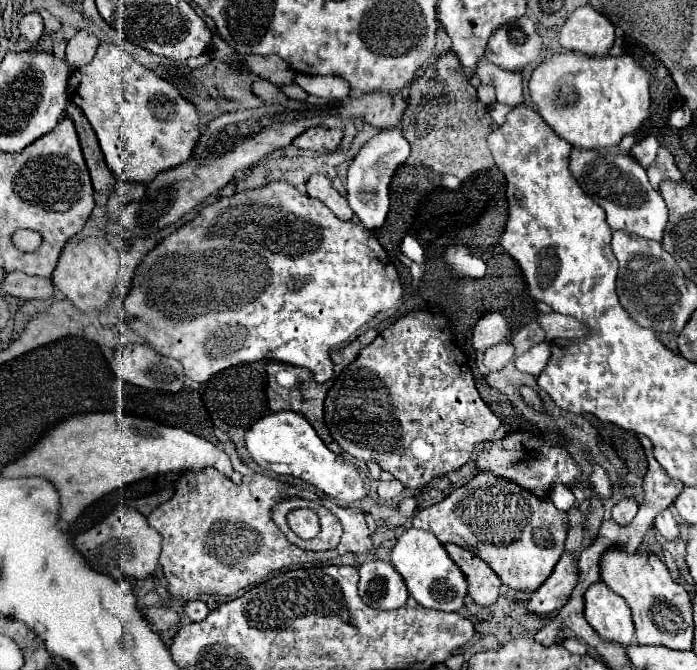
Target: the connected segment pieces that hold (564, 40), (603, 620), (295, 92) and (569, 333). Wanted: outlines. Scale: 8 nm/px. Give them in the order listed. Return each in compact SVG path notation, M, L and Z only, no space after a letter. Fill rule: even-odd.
M584 5L568 17L558 41L564 49L588 57L606 57L614 45L614 25L590 5Z
M602 581L592 583L584 593L584 615L602 639L620 645L634 643L634 623L628 603Z
M296 83L282 85L282 87L280 87L280 91L282 91L288 99L300 99L300 101L302 101L302 99L306 99L306 95L308 95L308 93L306 93L306 91L302 91Z
M554 311L538 313L538 325L544 329L548 343L554 339L572 339L572 337L582 337L588 333L588 329L580 321Z

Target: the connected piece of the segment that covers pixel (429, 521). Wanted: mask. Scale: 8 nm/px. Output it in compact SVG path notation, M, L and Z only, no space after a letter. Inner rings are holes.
M492 471L478 473L440 503L420 511L412 525L434 533L442 545L454 543L472 551L490 565L504 585L520 591L536 591L548 579L564 553L568 533L566 513L556 509L550 499L530 495L528 489Z

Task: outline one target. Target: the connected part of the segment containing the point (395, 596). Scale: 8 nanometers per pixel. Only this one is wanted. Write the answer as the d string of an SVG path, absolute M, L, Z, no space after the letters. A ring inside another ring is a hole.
M366 561L360 571L360 597L374 609L398 609L406 603L408 591L402 577L390 567L388 561Z

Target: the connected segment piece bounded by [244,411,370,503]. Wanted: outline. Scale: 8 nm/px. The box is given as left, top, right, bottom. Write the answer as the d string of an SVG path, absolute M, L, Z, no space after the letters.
M294 411L270 413L258 419L246 431L244 439L246 439L246 447L252 459L266 471L272 471L278 475L300 477L302 481L312 483L324 495L338 499L338 501L346 501L346 503L362 501L370 495L370 477L354 461L332 453L324 445L324 441L316 435L312 425Z

